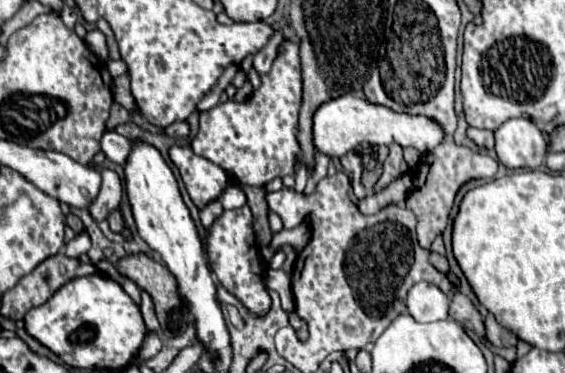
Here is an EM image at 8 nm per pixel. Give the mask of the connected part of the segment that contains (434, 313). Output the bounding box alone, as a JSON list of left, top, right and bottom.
[406,283,450,321]

